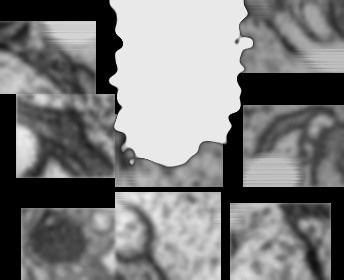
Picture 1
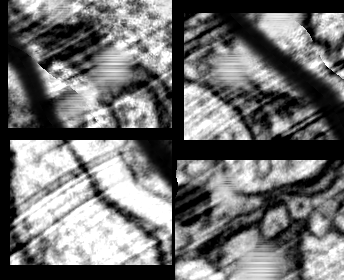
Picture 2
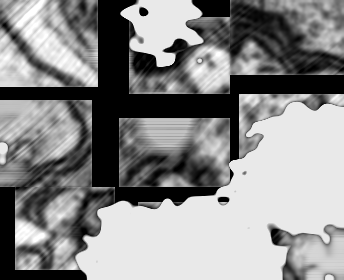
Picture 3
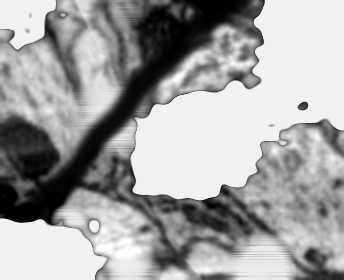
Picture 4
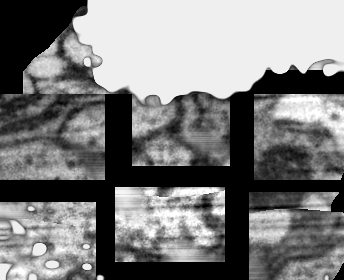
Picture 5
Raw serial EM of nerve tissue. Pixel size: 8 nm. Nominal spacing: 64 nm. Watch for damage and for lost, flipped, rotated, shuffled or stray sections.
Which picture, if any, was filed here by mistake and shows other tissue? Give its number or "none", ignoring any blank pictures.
none

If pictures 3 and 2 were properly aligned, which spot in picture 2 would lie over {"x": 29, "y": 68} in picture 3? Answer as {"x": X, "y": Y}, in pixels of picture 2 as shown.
{"x": 92, "y": 205}

